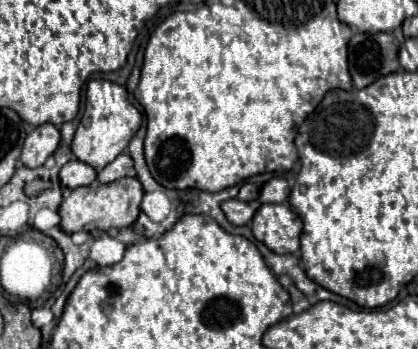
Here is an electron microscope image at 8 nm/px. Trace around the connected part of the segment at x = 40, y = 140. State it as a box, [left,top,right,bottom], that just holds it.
[20,124,60,168]

